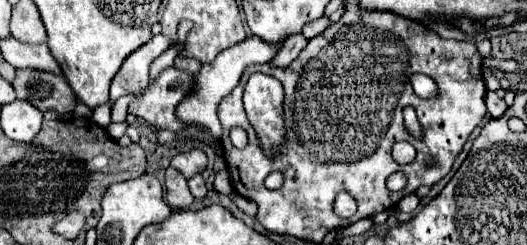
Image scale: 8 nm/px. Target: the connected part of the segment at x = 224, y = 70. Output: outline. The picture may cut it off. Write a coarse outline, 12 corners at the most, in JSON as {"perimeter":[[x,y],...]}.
{"perimeter":[[257,36],[203,64],[177,118],[220,138],[219,102],[249,64],[273,60],[281,44]]}

